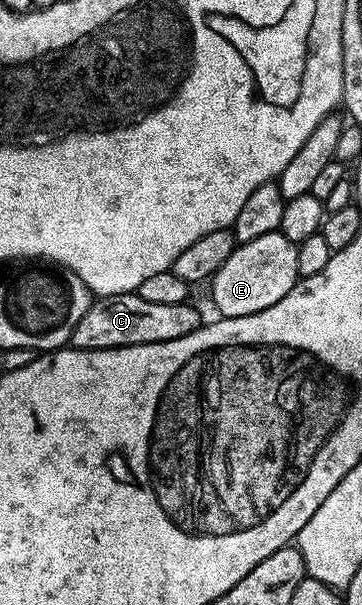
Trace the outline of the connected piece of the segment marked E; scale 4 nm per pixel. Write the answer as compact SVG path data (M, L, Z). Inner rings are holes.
M280 230L260 234L260 238L252 238L252 242L238 244L232 254L228 254L228 262L216 270L208 284L217 315L222 318L247 316L268 310L268 306L276 306L276 302L280 302L280 298L284 298L284 294L288 294L300 279L296 270L297 253L298 245L284 238Z

